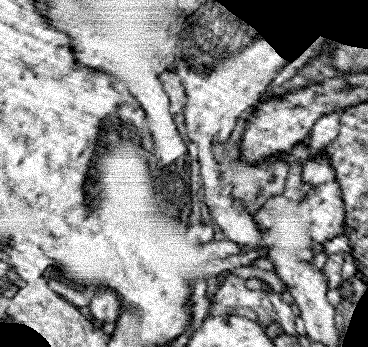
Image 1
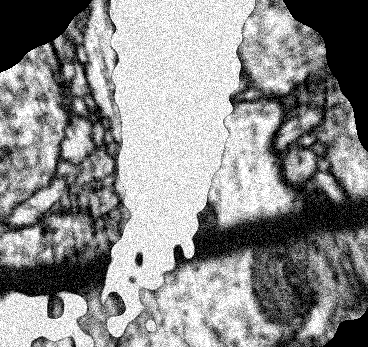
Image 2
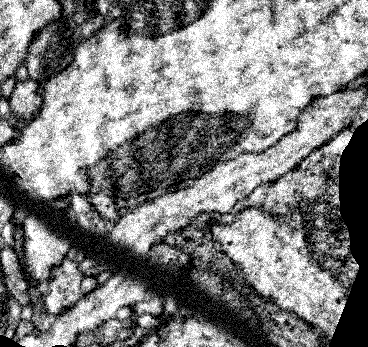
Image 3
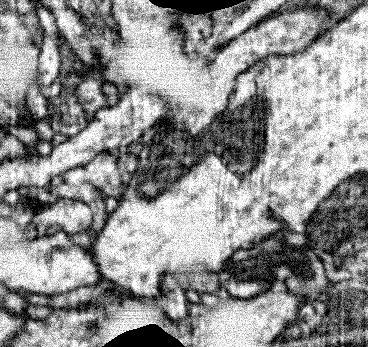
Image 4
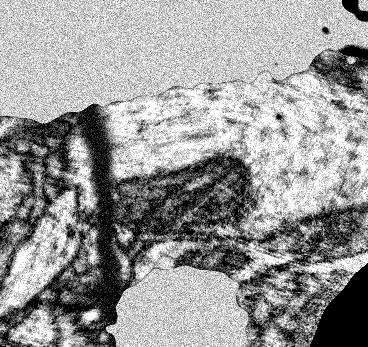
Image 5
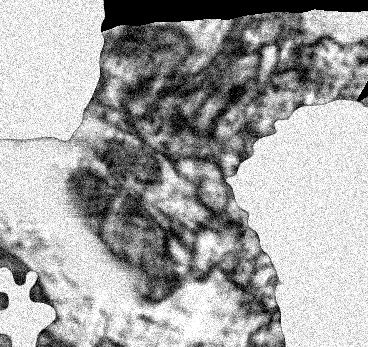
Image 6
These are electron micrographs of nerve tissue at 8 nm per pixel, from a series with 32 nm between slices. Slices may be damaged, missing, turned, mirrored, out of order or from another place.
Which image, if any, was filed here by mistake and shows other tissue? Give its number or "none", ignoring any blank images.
none

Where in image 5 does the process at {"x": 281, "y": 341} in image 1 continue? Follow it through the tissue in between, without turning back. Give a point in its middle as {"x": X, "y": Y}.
{"x": 32, "y": 332}

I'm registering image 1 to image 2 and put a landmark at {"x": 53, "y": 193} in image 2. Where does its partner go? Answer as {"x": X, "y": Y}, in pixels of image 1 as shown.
{"x": 318, "y": 148}

